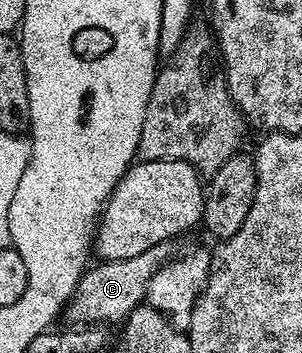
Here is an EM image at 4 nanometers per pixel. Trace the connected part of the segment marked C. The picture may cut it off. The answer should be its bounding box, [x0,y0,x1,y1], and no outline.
[67,239,179,325]

